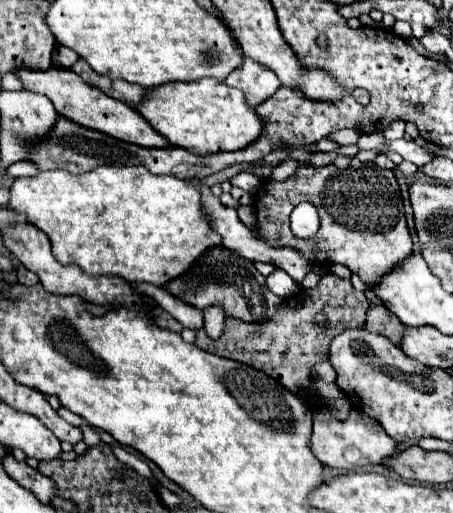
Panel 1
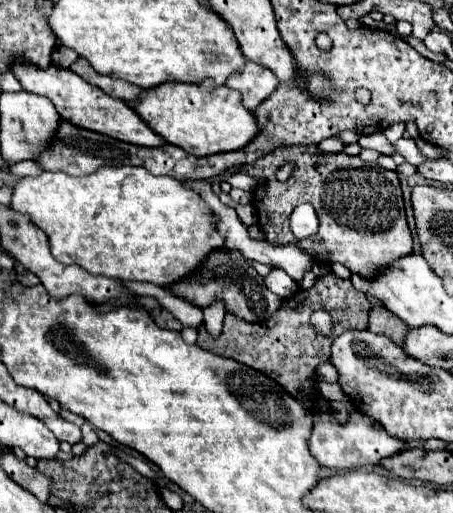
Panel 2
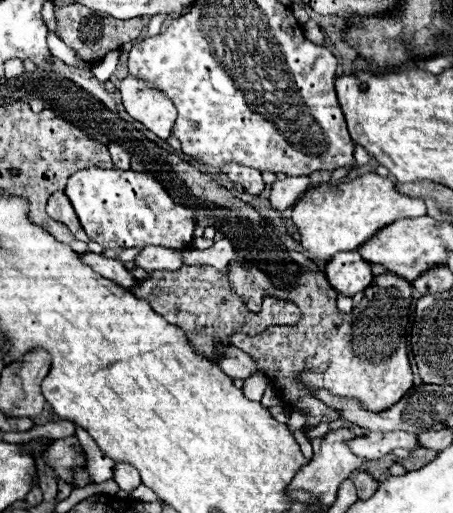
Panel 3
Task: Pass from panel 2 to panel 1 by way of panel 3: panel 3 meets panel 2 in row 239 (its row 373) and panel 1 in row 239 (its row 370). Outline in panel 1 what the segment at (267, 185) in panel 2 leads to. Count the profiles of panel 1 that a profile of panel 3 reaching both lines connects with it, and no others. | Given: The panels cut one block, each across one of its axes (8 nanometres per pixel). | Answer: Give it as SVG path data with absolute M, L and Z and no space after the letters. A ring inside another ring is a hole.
M286 148L276 150L256 162L250 172L262 182L254 194L254 208L258 218L258 234L270 246L292 246L300 250L314 264L344 264L358 274L366 284L376 284L400 260L412 254L412 238L406 226L404 204L398 180L392 170L378 168L374 162L360 162L358 158L338 156L326 166L310 166L314 148ZM284 160L296 160L298 170L286 182L274 182L272 170ZM300 202L310 202L320 214L320 230L312 238L296 238L290 230L290 214Z

